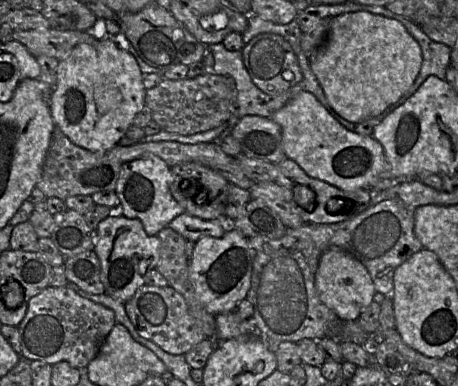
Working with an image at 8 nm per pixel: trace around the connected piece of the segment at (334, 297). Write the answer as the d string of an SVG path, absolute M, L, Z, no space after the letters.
M330 248L321 255L315 274L315 287L320 300L341 320L357 320L362 310L373 302L376 294L364 265L337 248Z

